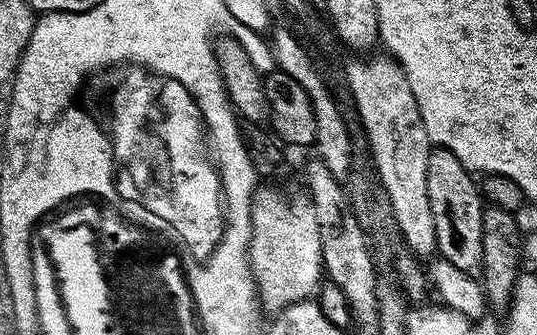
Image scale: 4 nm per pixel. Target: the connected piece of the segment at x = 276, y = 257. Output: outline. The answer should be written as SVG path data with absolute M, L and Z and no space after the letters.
M260 186L251 201L251 240L247 242L247 264L255 279L255 289L264 312L278 313L289 305L310 300L324 278L321 236L317 229L317 216L306 194L290 199L275 187Z

